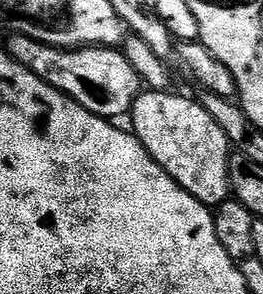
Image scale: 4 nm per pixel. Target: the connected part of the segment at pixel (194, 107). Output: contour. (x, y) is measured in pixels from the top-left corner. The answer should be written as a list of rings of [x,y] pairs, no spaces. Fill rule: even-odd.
[[[143,91],[136,99],[129,114],[130,132],[145,147],[145,151],[170,177],[181,186],[193,199],[197,199],[208,207],[218,207],[232,196],[229,163],[233,156],[231,145],[227,142],[225,131],[217,127],[217,119],[205,111],[198,101],[190,101],[187,97],[178,97],[175,91]]]

